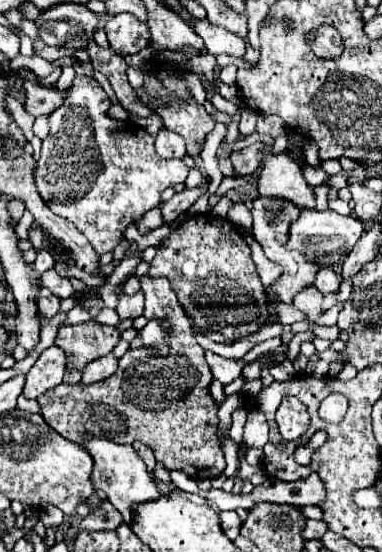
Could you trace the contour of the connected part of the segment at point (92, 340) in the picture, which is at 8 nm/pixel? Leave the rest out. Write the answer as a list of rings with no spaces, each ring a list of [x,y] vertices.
[[[85,322],[59,328],[53,344],[65,352],[69,370],[83,370],[89,362],[109,354],[117,342],[119,332],[113,326]]]

